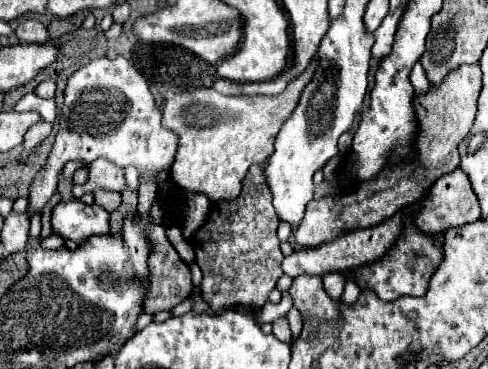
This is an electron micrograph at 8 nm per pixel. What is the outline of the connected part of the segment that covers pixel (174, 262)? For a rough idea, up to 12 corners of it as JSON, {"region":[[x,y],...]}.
{"region":[[147,222],[155,240],[145,312],[171,310],[191,290],[189,266],[163,228]]}

